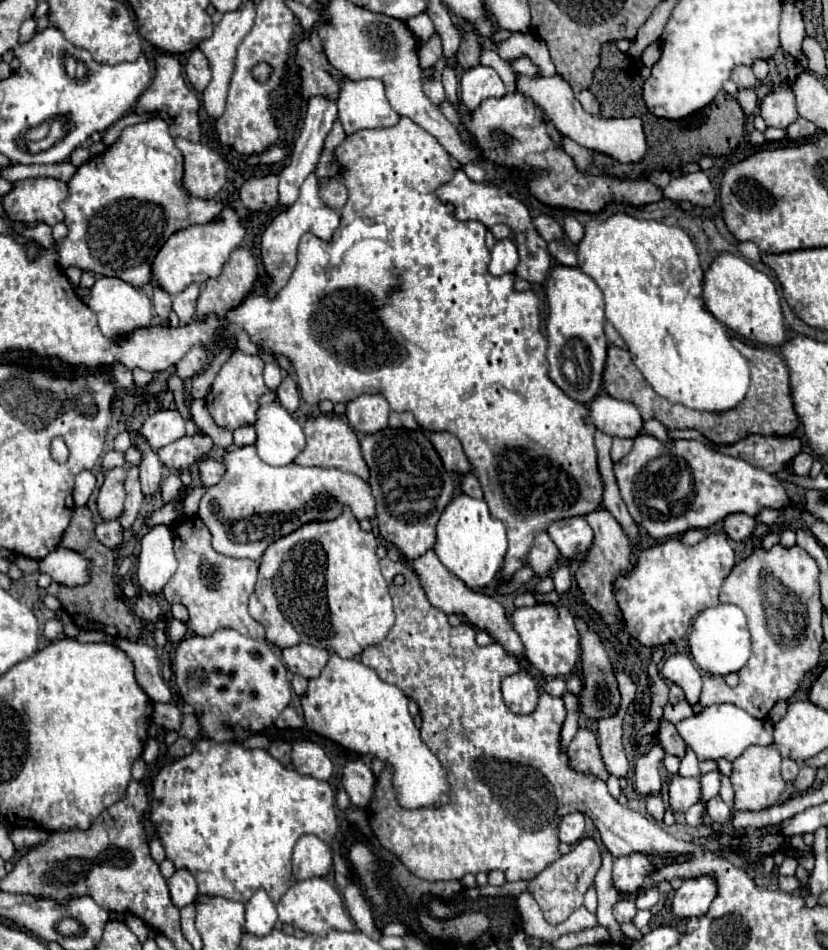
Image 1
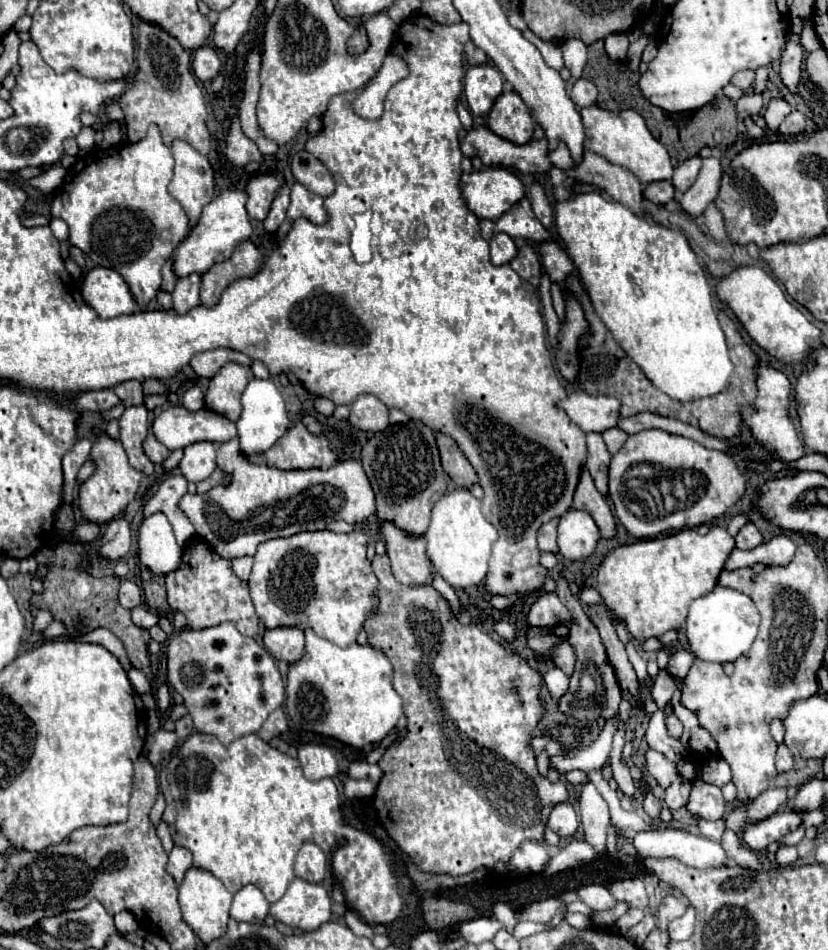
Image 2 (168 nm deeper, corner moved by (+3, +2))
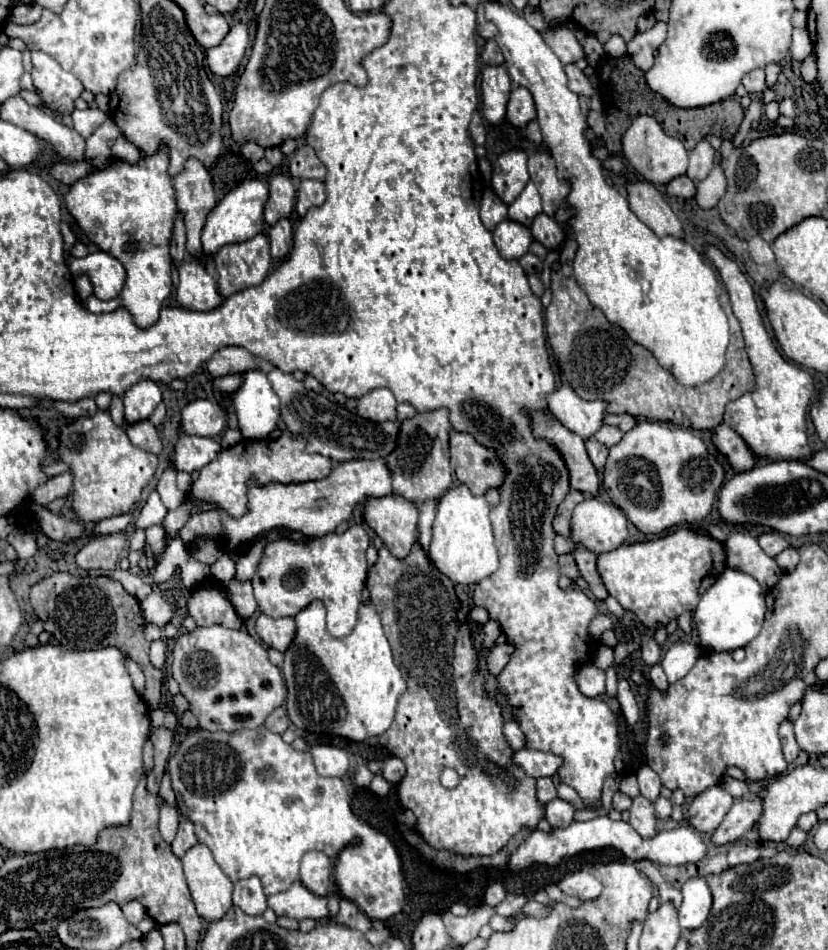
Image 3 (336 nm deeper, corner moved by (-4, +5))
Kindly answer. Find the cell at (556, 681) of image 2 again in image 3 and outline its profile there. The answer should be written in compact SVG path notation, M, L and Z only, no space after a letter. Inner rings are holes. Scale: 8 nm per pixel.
M586 663L578 667L574 679L578 681L578 687L588 697L604 695L604 671L598 669L594 663Z

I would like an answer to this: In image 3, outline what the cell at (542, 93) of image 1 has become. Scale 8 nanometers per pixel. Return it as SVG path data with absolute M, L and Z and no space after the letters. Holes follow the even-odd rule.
M638 115L638 117L632 119L632 123L626 129L624 139L622 139L622 153L624 153L626 161L646 181L650 181L654 185L666 185L674 177L684 175L686 169L688 169L688 153L686 153L684 145L678 139L668 137L662 131L662 127L654 121L654 117L648 117L648 115Z

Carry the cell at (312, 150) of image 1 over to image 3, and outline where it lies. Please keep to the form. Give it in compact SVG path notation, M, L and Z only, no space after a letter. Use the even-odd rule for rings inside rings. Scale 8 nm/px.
M286 217L278 219L276 225L270 227L270 247L272 247L272 257L274 259L284 259L290 251L292 243L292 225Z

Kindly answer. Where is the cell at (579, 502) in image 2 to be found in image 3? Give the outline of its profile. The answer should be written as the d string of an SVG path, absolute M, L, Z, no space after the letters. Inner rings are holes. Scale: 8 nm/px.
M542 413L532 415L532 429L536 437L548 439L562 453L570 471L570 487L590 497L596 497L600 489L600 477L594 465L590 465L584 439L566 429L554 417L546 417Z

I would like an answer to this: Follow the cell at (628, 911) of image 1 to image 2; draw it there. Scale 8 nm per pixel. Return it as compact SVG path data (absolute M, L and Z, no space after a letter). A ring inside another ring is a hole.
M601 884L579 886L575 892L577 892L579 900L585 902L591 910L607 910L607 908L613 908L617 904L617 900Z

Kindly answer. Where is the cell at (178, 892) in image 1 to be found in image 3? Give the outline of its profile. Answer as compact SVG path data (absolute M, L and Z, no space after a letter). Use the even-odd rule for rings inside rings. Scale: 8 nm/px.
M180 817L180 829L178 829L178 835L176 839L172 841L172 851L176 857L184 857L184 853L194 847L198 841L196 841L196 835L194 835L194 825L186 819L186 817Z

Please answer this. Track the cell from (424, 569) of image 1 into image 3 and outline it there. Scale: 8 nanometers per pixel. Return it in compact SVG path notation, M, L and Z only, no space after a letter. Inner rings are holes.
M394 495L368 499L364 517L394 557L408 557L412 545L416 543L418 525L418 507L414 503Z

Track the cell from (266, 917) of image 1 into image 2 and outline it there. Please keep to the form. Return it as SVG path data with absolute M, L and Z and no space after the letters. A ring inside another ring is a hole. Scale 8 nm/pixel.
M247 884L239 892L235 892L229 914L239 922L263 924L265 916L269 914L269 902L265 900L263 892L257 886Z

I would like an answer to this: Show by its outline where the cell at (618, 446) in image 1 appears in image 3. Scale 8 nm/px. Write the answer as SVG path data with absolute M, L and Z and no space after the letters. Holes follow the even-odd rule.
M602 425L600 427L600 431L594 435L600 443L604 443L606 447L612 447L612 445L616 445L622 437L624 437L624 433L618 429L618 427L612 427L612 425Z

